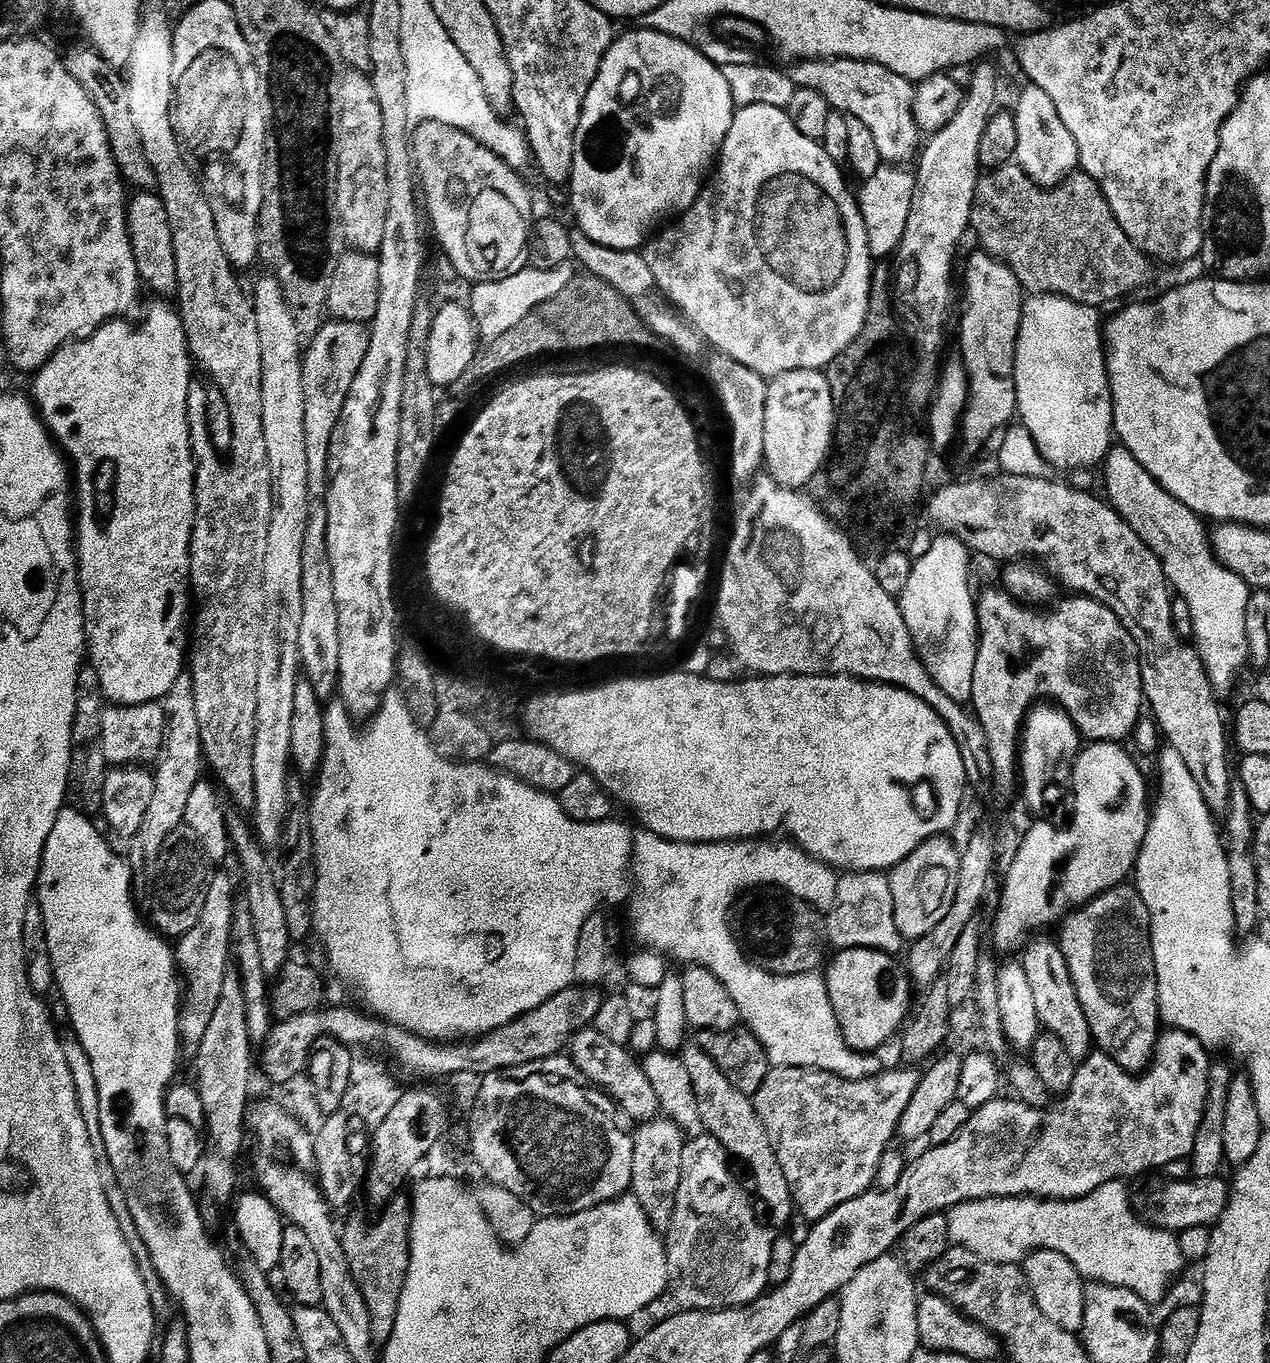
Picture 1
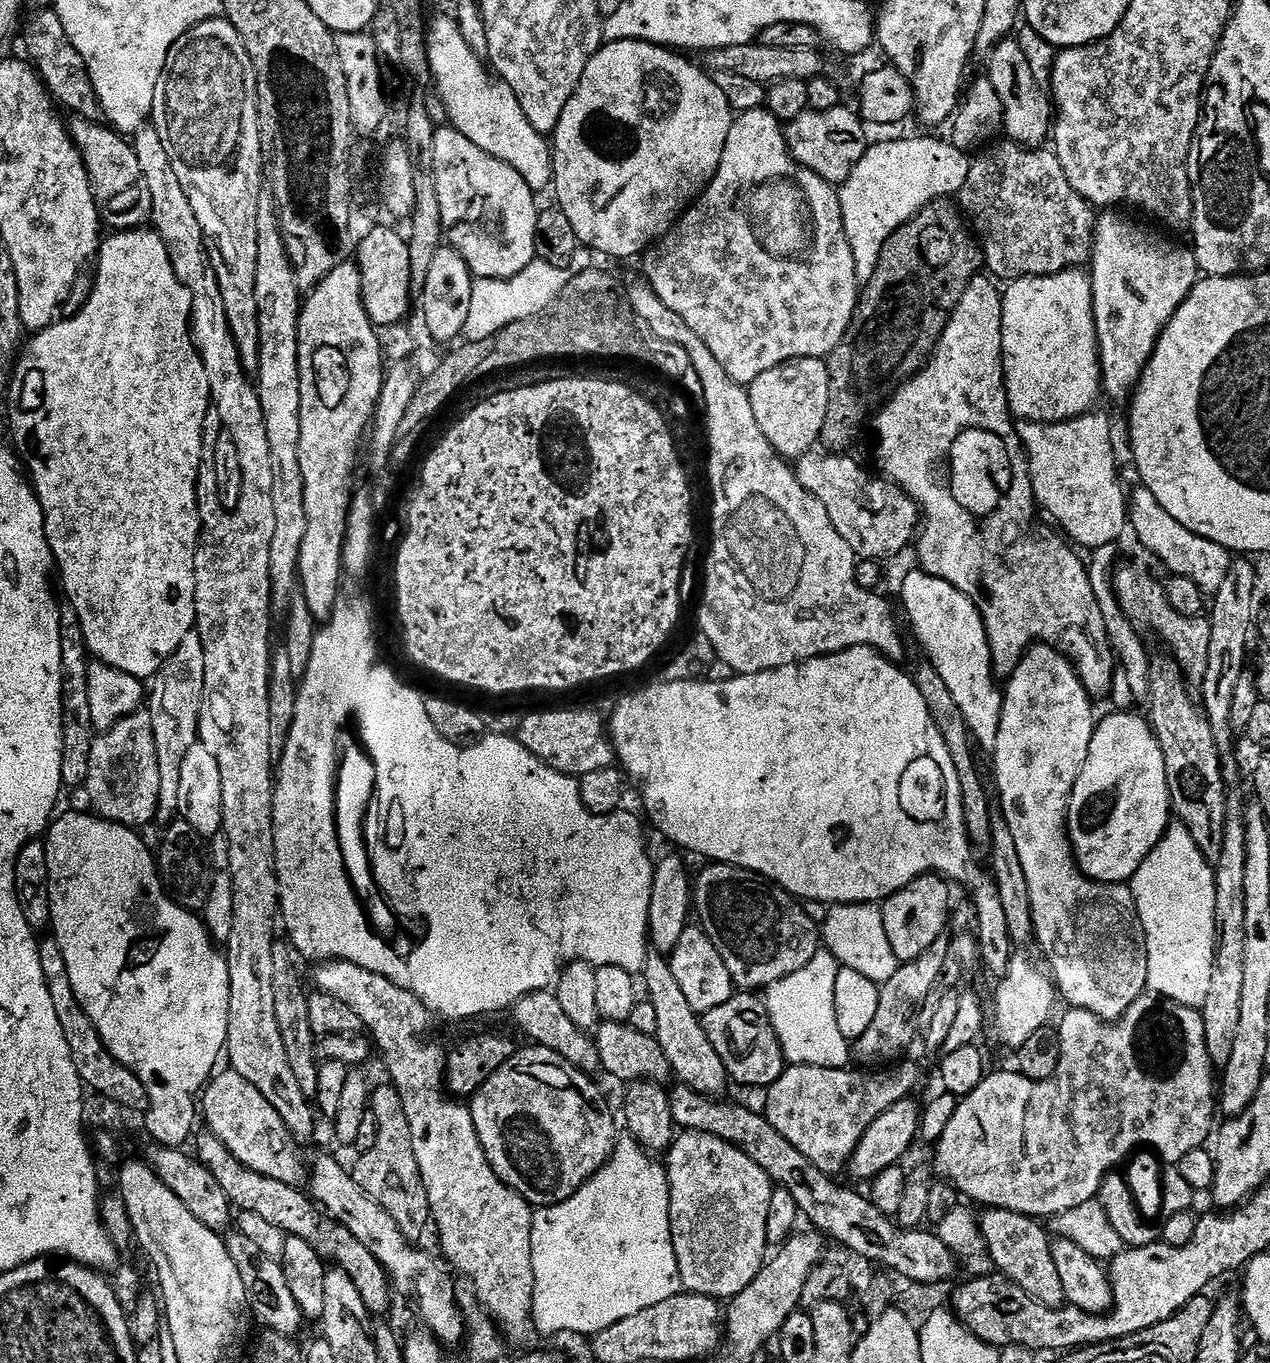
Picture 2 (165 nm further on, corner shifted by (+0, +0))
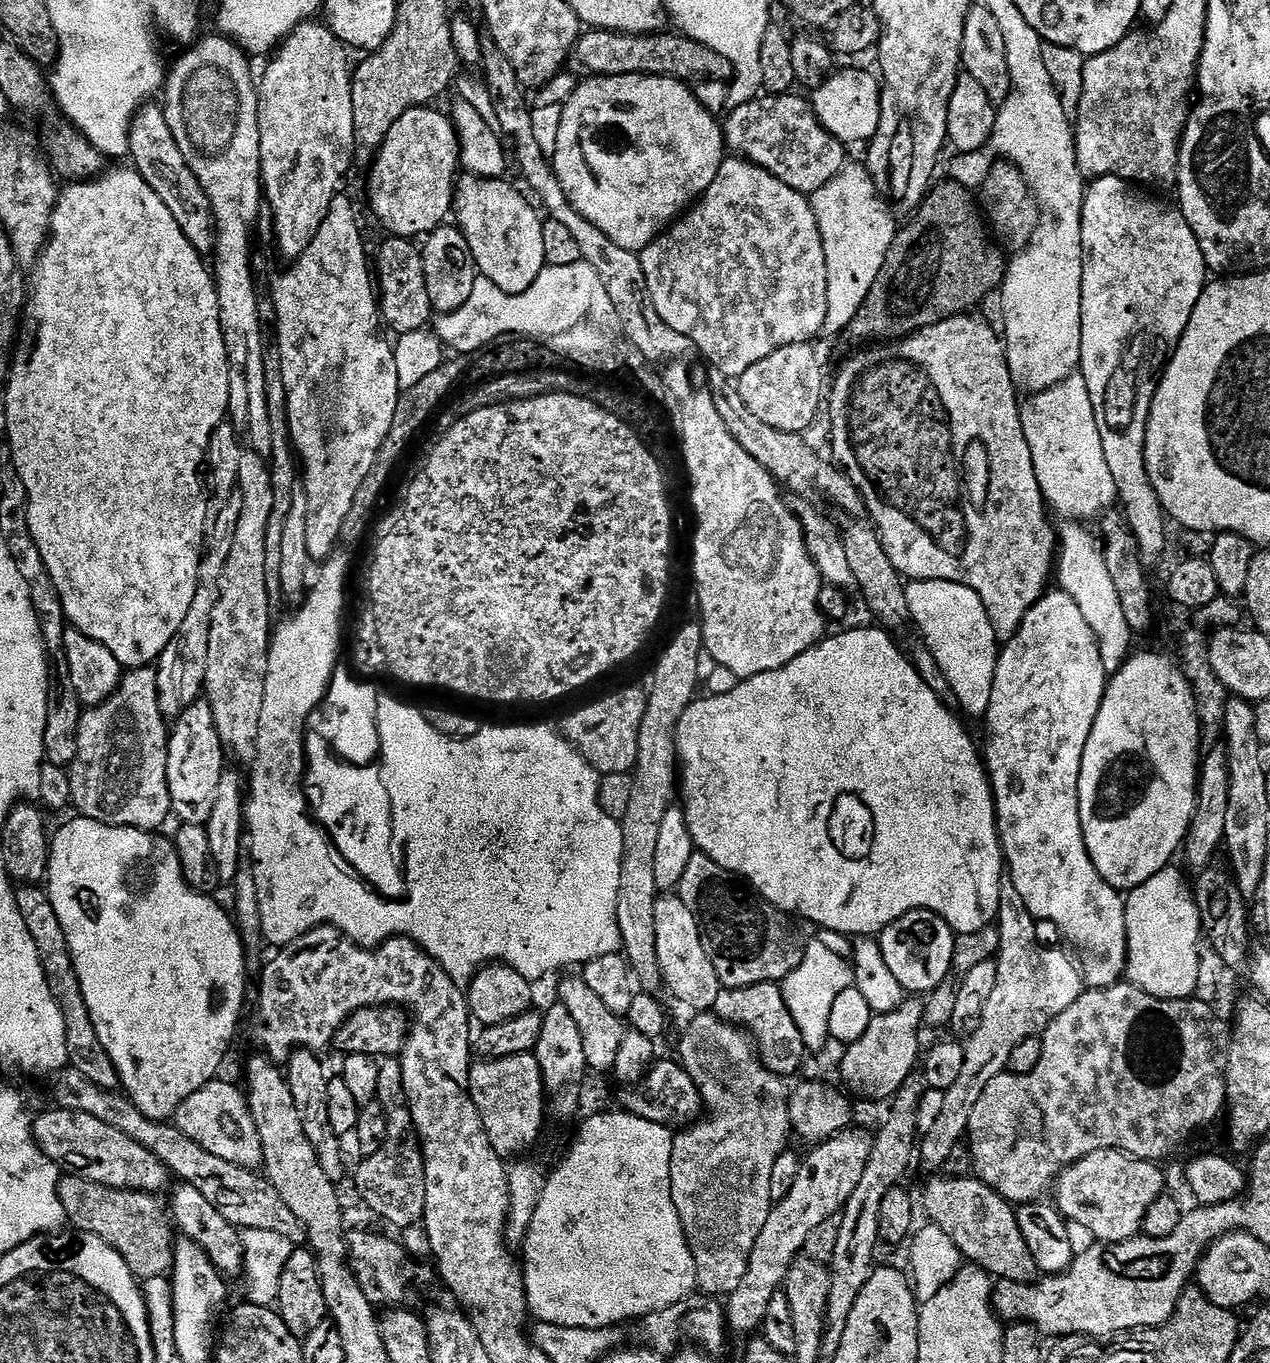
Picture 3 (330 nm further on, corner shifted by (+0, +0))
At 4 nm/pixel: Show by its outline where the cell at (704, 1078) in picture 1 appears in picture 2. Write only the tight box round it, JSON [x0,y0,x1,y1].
[642,951,730,1097]

